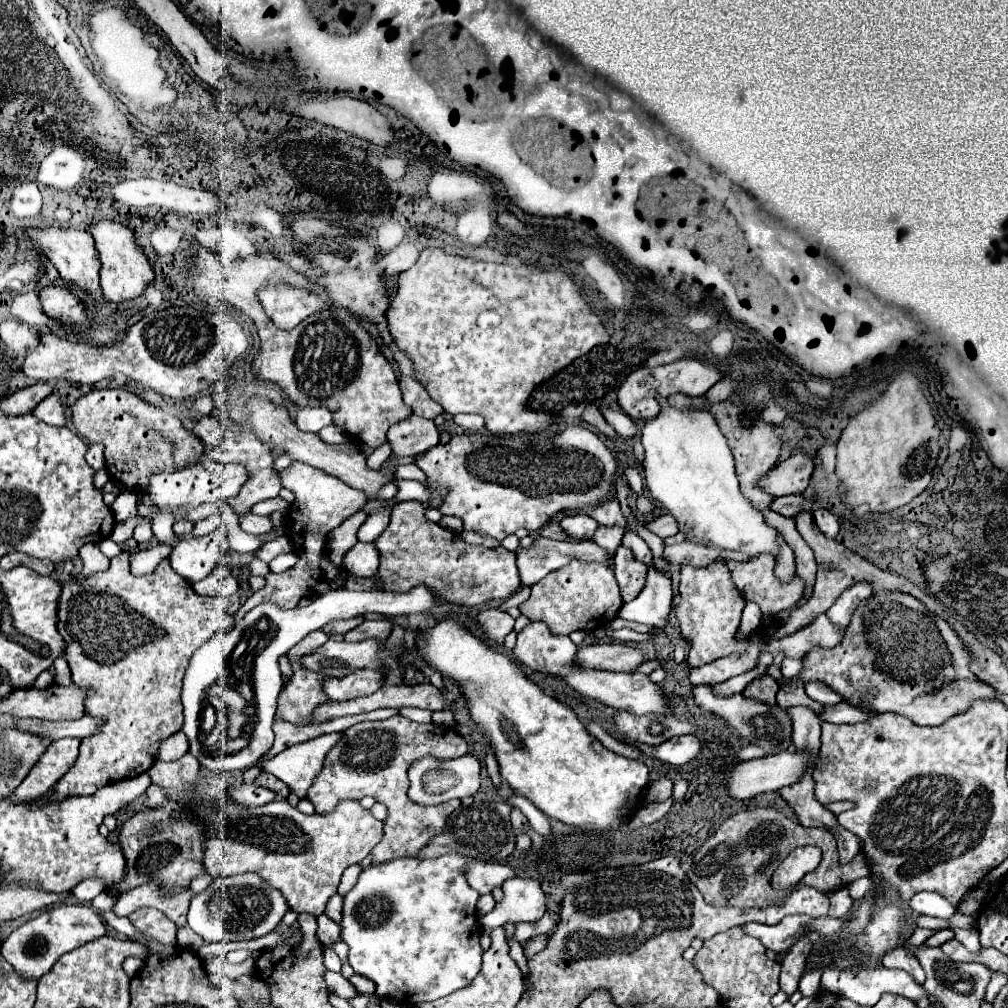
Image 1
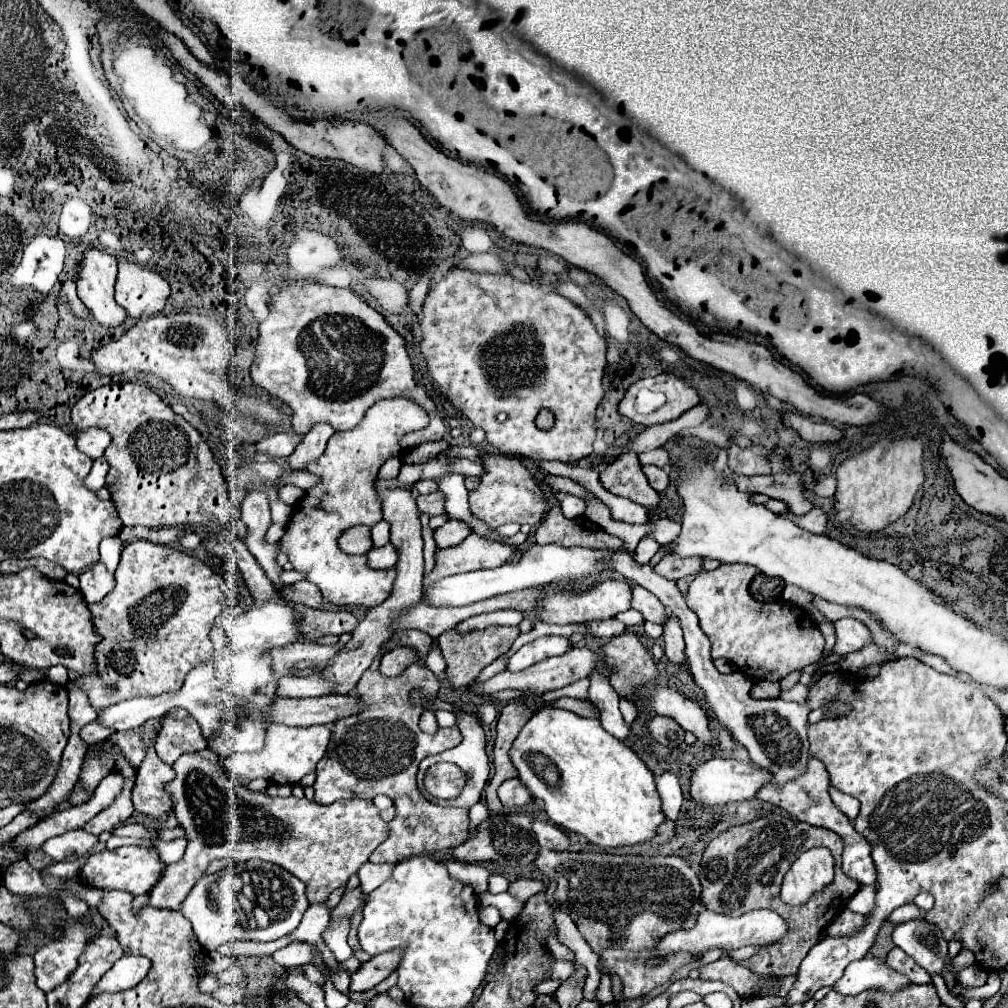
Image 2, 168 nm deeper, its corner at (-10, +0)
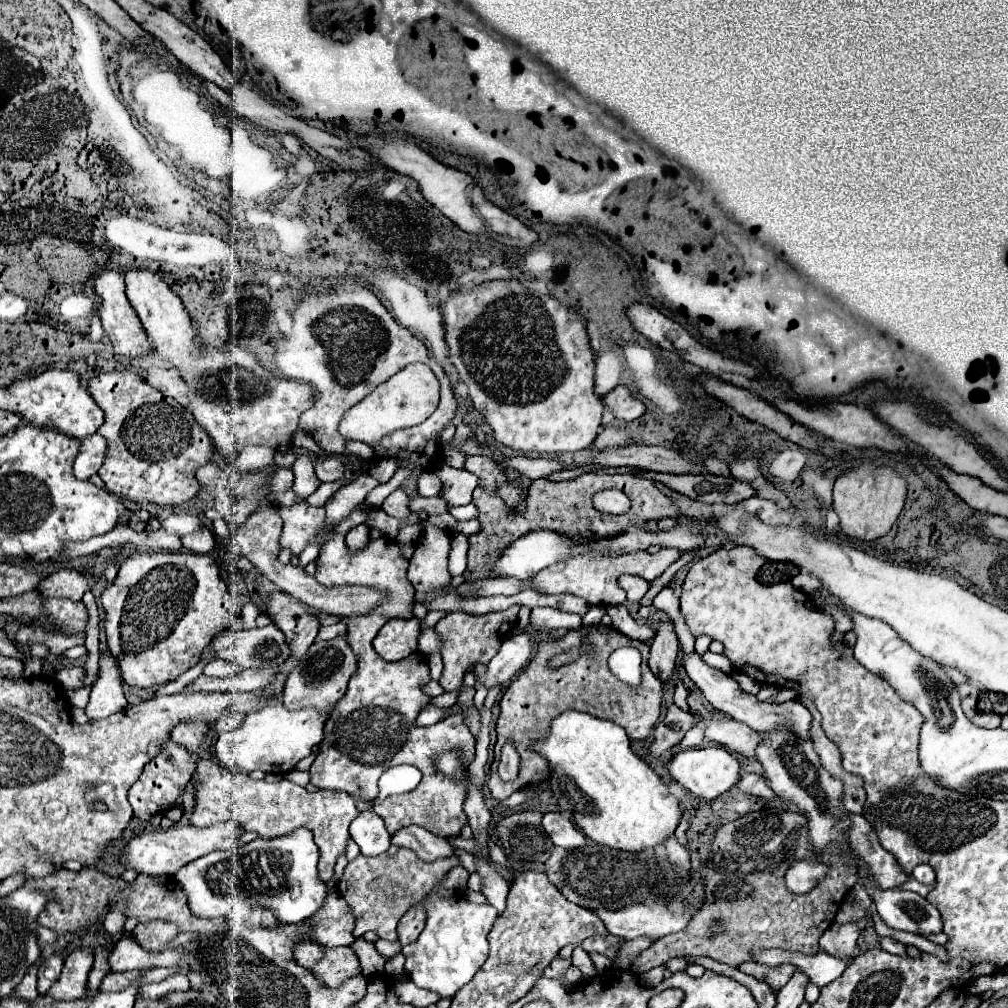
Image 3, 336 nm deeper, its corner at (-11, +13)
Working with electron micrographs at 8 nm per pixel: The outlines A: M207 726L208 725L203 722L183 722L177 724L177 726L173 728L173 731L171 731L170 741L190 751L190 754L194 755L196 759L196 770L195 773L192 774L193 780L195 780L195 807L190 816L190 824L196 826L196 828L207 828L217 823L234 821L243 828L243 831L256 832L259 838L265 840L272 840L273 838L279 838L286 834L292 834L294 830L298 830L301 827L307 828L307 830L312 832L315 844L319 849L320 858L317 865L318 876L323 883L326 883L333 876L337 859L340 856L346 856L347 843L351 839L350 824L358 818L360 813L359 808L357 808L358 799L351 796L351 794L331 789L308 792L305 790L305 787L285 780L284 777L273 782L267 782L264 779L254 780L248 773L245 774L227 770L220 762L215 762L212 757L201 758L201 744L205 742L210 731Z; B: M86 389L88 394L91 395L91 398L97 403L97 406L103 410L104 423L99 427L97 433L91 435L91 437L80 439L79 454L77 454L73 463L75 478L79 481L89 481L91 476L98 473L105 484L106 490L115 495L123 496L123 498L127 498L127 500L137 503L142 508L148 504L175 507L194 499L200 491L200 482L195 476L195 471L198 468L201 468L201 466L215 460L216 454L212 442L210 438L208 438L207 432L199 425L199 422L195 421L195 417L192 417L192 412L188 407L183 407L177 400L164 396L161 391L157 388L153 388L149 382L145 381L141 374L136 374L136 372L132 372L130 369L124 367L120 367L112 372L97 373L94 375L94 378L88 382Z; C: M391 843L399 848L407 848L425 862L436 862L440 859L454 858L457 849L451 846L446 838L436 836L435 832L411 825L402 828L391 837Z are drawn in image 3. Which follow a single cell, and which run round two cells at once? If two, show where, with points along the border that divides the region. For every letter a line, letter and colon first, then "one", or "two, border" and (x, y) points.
A: one
B: two, border (97, 433), (106, 441), (105, 457), (98, 472)
C: one

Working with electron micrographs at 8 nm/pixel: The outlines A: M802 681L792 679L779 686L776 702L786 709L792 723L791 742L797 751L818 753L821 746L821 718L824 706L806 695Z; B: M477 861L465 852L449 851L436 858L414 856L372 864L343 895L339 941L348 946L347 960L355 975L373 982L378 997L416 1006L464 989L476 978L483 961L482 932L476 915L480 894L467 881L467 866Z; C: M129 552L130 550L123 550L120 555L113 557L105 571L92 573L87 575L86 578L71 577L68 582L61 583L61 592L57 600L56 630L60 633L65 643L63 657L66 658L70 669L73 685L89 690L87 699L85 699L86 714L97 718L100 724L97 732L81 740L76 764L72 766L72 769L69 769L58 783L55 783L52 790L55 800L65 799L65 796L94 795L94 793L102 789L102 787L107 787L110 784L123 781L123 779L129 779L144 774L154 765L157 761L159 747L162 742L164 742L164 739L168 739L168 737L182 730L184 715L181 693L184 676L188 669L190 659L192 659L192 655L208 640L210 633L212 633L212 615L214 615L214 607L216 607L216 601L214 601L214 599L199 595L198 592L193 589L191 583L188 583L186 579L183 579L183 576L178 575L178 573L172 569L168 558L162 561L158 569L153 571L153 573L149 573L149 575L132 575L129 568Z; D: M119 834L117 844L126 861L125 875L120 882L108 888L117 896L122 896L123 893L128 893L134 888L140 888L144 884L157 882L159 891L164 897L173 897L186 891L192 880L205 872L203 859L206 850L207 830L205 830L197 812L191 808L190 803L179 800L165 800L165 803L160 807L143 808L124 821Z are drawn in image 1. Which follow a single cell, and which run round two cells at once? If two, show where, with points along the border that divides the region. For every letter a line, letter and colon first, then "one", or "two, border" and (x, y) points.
A: two, border (786, 709), (793, 705), (805, 705), (809, 706), (819, 715)
B: one
C: one
D: one

